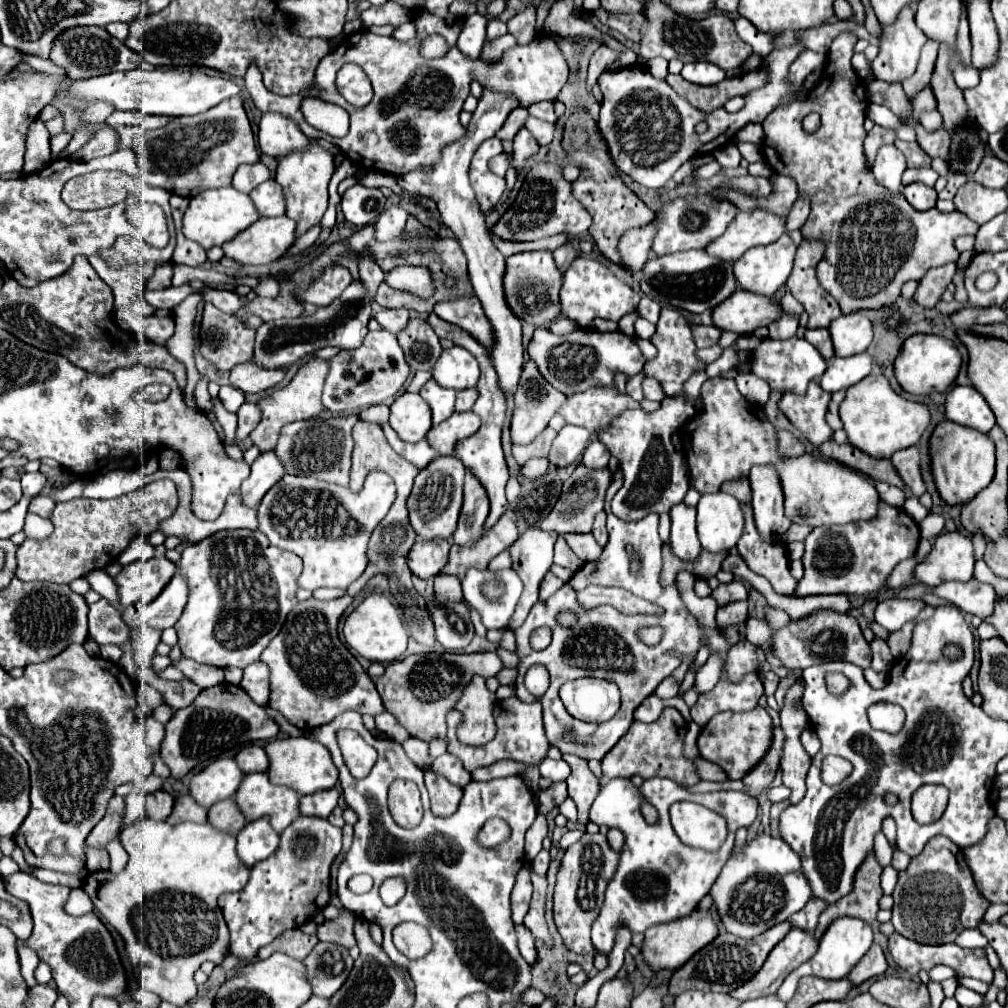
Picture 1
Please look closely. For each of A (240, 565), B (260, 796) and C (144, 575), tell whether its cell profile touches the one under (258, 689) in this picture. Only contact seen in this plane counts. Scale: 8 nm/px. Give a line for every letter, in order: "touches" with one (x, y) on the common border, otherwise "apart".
A: touches (251, 662)
B: apart
C: apart

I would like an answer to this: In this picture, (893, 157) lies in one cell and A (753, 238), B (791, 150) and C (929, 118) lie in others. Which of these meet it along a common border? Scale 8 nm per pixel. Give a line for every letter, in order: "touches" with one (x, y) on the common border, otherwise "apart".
A: apart
B: touches (882, 185)
C: apart

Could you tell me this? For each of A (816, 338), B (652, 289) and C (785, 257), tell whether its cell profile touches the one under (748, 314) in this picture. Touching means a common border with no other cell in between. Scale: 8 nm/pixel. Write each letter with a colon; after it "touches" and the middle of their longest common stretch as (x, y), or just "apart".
A: apart
B: touches (723, 300)
C: touches (752, 292)

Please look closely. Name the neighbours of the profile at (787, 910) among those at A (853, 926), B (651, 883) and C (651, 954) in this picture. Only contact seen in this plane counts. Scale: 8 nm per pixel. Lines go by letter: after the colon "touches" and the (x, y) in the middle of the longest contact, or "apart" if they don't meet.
A: apart
B: touches (720, 871)
C: touches (717, 920)

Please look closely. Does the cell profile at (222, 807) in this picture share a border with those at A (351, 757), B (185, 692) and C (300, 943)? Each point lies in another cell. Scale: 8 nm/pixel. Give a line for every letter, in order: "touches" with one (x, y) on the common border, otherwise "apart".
A: apart
B: apart
C: apart

